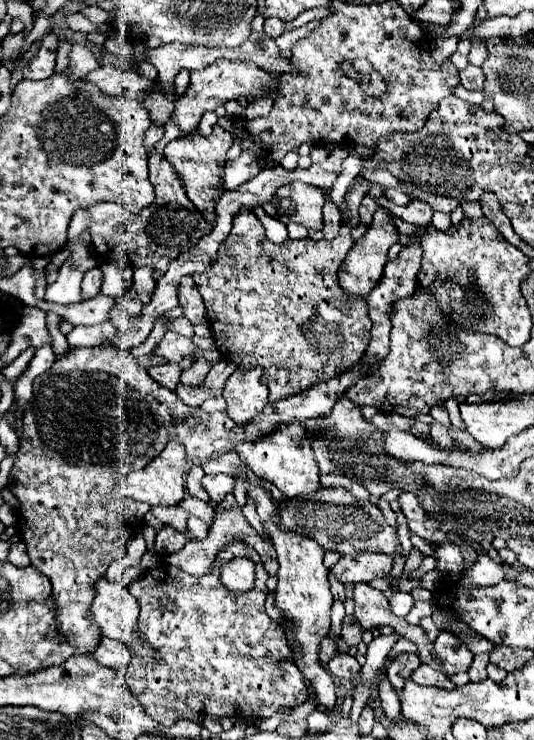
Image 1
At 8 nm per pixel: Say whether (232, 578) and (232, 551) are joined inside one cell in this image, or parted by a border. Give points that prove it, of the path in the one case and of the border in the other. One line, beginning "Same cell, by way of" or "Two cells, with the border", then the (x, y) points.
Two cells, with the border (216, 570), (235, 557), (252, 559), (256, 565), (253, 590), (247, 594), (232, 594), (225, 586), (221, 585), (216, 571)

